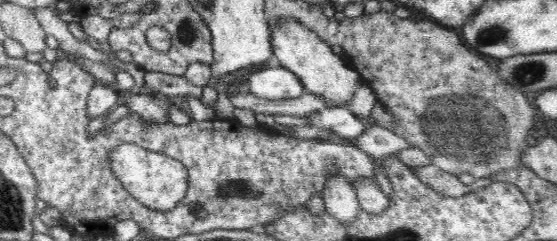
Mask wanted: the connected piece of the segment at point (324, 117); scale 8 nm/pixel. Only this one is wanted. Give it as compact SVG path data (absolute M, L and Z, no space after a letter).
M346 108L325 109L310 116L302 116L311 120L316 128L332 131L333 139L349 139L366 132L368 121L359 118Z

